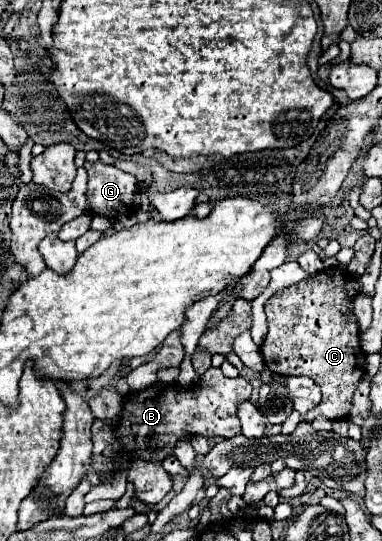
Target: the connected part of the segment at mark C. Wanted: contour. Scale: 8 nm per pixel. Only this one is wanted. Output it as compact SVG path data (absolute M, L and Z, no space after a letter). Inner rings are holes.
M343 267L323 269L301 283L277 291L265 303L269 331L261 345L261 355L267 369L277 375L307 375L323 391L321 403L307 413L307 423L317 415L325 415L327 419L347 419L353 393L365 375L359 325L353 313L353 299L347 293L351 279L355 277ZM345 307L349 307L349 313L343 313Z

